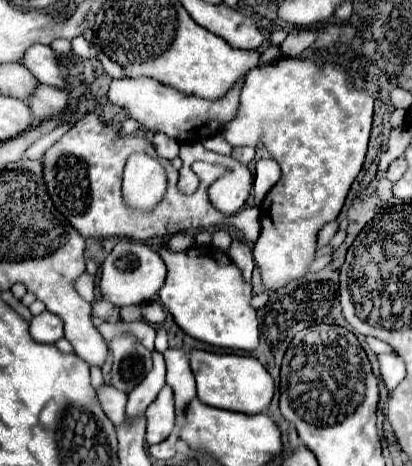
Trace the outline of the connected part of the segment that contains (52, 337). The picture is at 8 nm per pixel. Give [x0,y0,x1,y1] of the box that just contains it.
[31,311,63,343]

